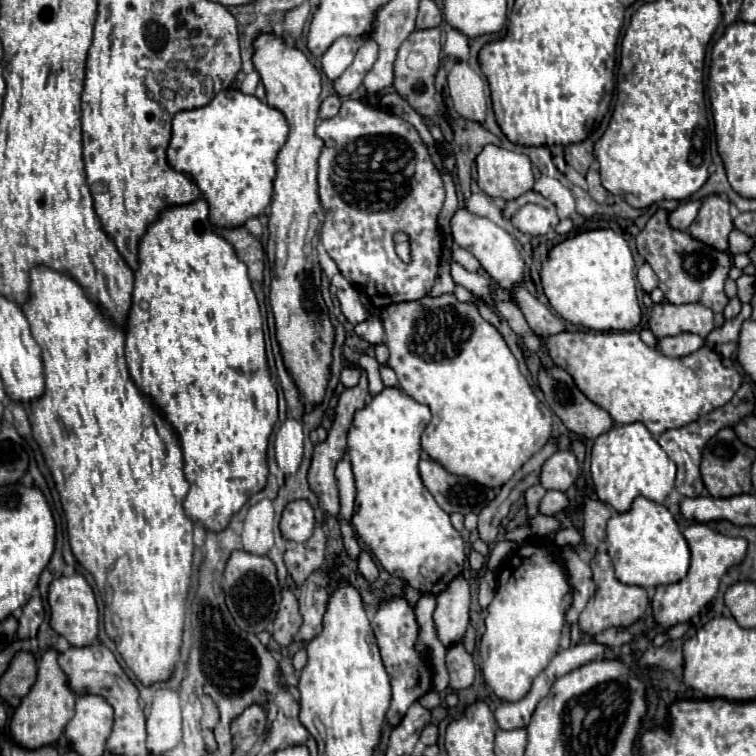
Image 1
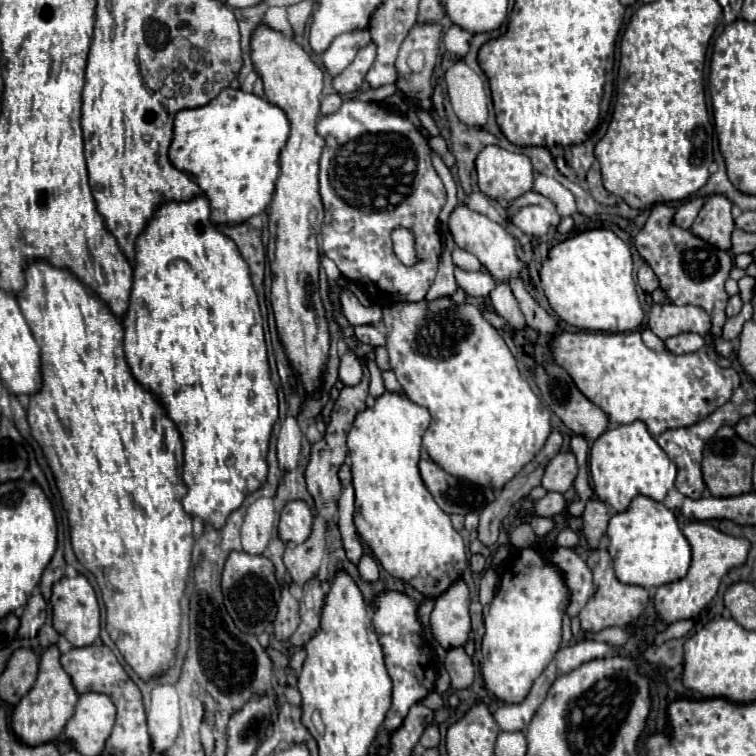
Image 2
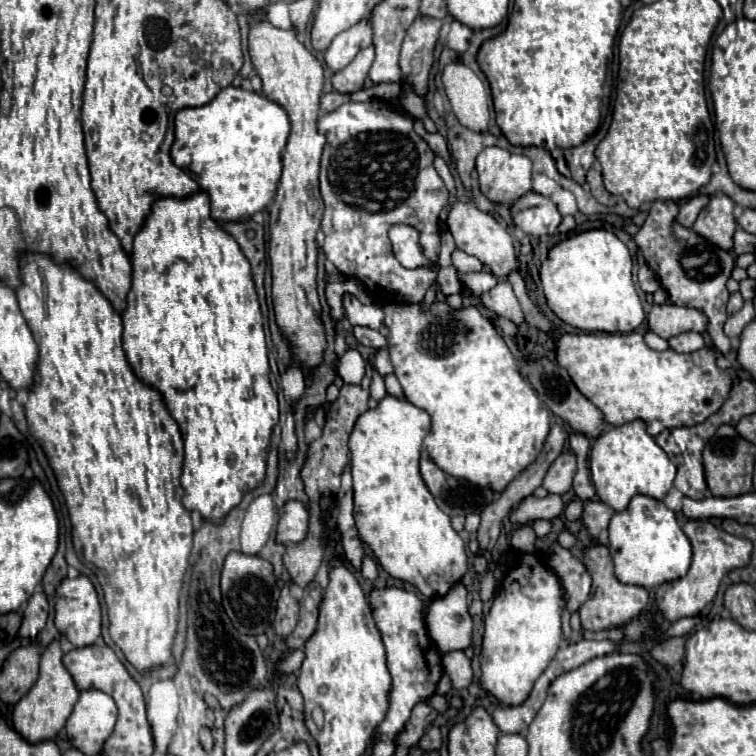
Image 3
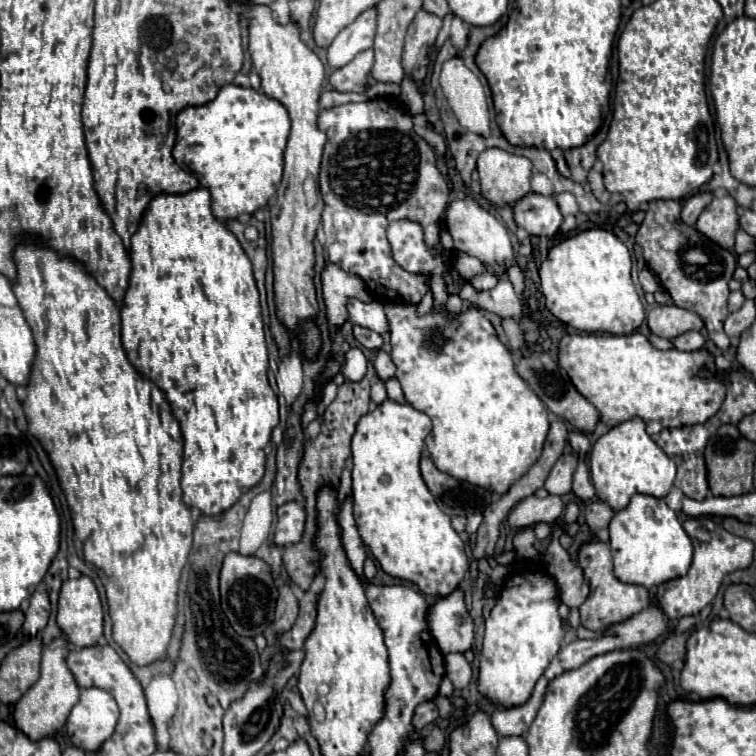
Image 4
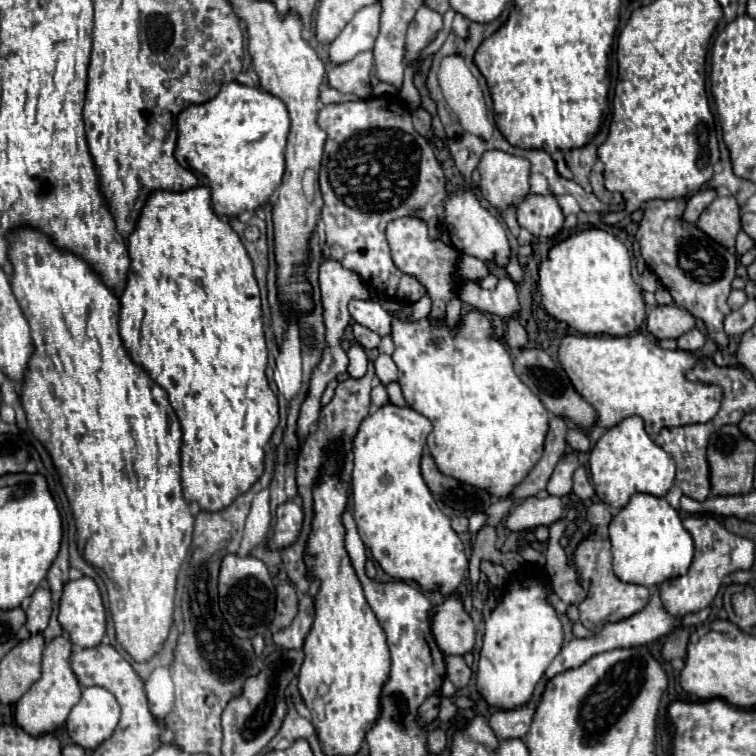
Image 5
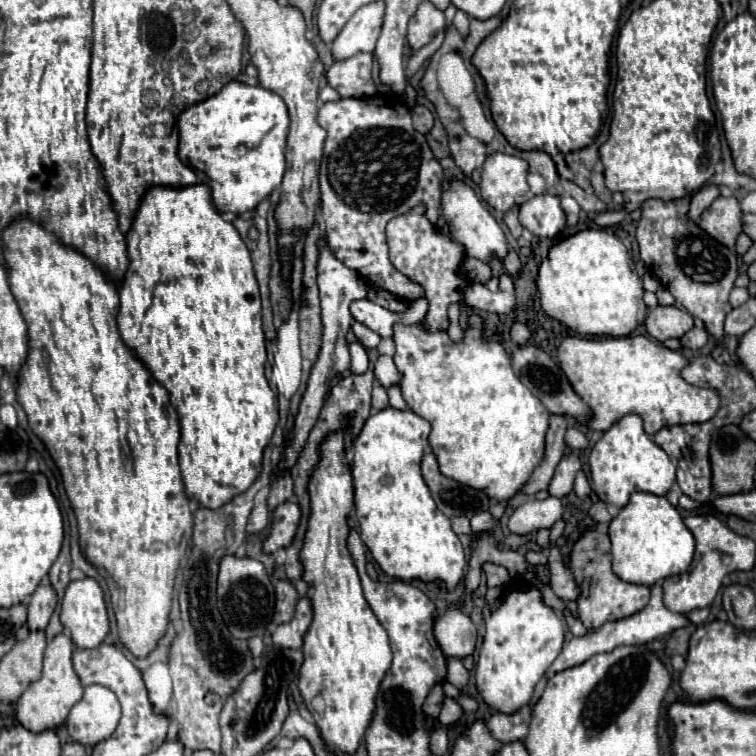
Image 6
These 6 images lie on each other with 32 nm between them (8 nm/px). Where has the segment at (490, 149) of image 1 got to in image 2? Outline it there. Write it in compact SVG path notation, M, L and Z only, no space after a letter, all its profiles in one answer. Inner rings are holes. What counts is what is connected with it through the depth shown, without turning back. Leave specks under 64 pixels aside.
M486 146L476 158L478 188L492 200L512 202L532 190L532 162L524 154Z

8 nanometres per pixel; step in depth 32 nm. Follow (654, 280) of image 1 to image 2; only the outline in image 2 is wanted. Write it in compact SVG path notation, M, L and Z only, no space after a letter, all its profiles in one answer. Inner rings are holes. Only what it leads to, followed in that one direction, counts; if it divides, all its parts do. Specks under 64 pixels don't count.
M640 268L638 270L638 284L644 292L654 292L660 286L656 274L652 272L652 268Z

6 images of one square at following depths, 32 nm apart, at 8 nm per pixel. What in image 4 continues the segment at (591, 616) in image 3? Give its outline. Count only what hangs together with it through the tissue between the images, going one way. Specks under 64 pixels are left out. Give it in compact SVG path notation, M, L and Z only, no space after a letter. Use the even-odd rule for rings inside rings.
M596 536L582 544L578 550L578 560L576 560L584 572L584 578L590 586L590 594L586 598L586 602L578 608L580 610L580 622L584 628L594 630L594 632L602 632L606 626L622 622L634 614L638 614L640 610L644 610L650 604L650 592L644 586L636 586L636 584L624 584L620 582L614 572L612 572L612 554L610 554L610 544L598 540Z

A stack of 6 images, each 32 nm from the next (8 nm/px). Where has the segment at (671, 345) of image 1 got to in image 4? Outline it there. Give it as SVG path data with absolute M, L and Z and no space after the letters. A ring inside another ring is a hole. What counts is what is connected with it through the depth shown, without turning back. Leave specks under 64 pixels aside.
M690 330L690 332L686 332L686 334L680 334L678 338L674 338L672 340L674 342L674 346L676 346L676 350L686 350L686 352L696 352L696 350L700 350L702 346L704 346L704 336L702 336L702 332L698 332L698 330Z

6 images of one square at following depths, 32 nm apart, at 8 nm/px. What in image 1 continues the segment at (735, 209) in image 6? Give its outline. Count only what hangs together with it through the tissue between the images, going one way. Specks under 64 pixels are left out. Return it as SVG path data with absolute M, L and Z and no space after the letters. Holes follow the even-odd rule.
M716 194L704 198L696 220L688 228L690 234L708 246L714 246L716 250L728 250L728 236L734 230L728 210L728 200L722 200Z

